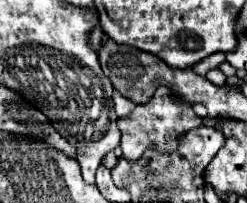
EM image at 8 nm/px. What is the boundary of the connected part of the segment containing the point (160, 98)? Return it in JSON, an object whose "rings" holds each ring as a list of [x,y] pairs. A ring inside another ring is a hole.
{"rings":[[[158,87],[154,97],[148,103],[136,105],[136,109],[130,115],[118,119],[118,129],[122,133],[122,139],[120,139],[122,155],[128,159],[138,159],[138,157],[142,157],[142,153],[148,145],[156,145],[160,149],[172,149],[170,137],[176,139],[178,135],[184,135],[198,125],[202,125],[202,119],[192,111],[192,107],[186,101],[182,101],[182,105],[178,105],[170,99],[168,87]]]}

